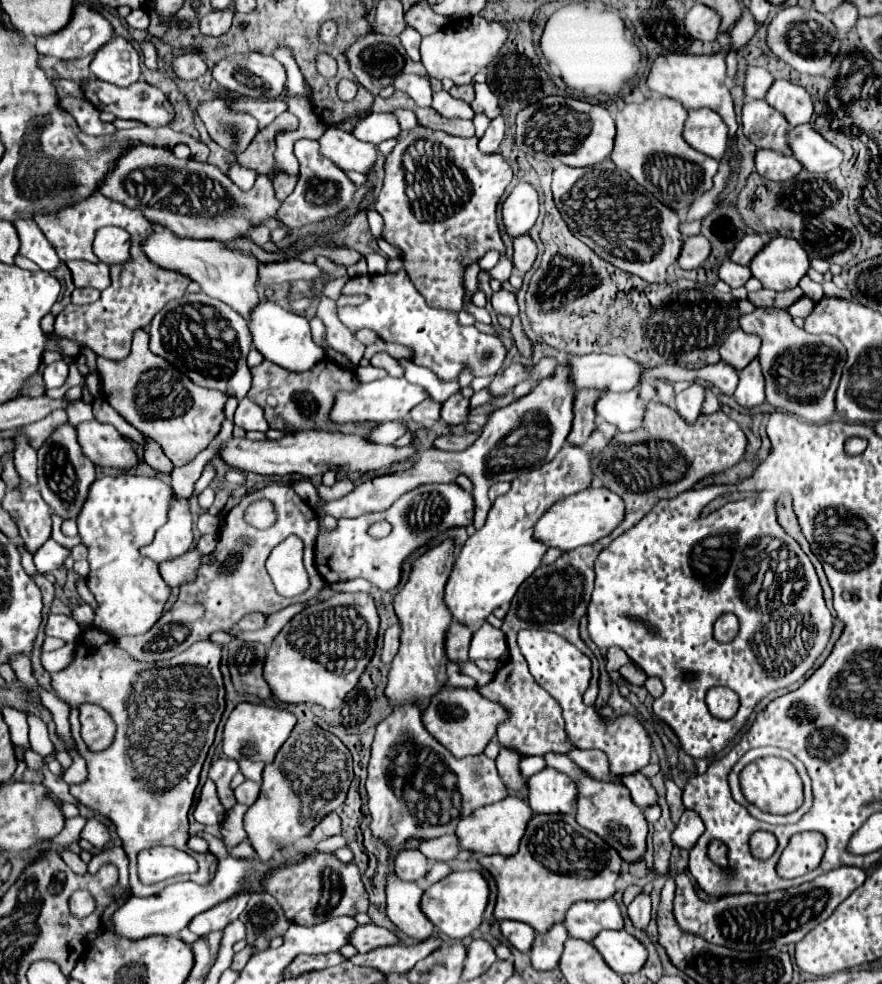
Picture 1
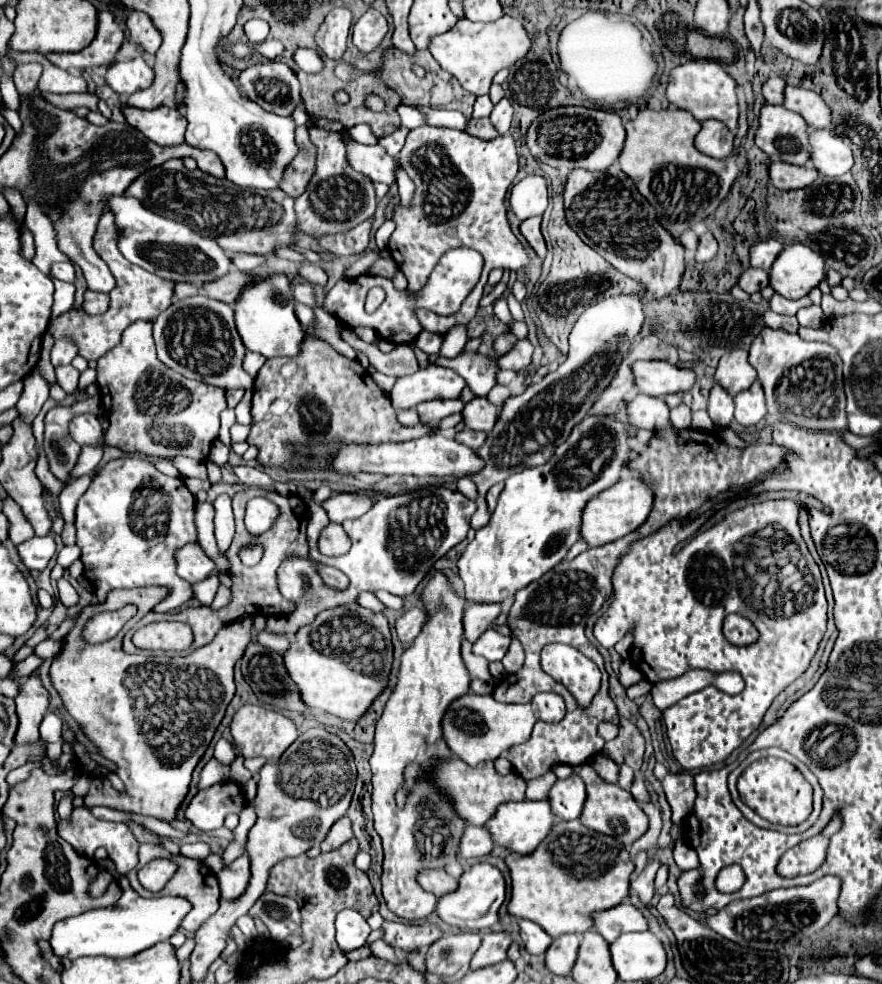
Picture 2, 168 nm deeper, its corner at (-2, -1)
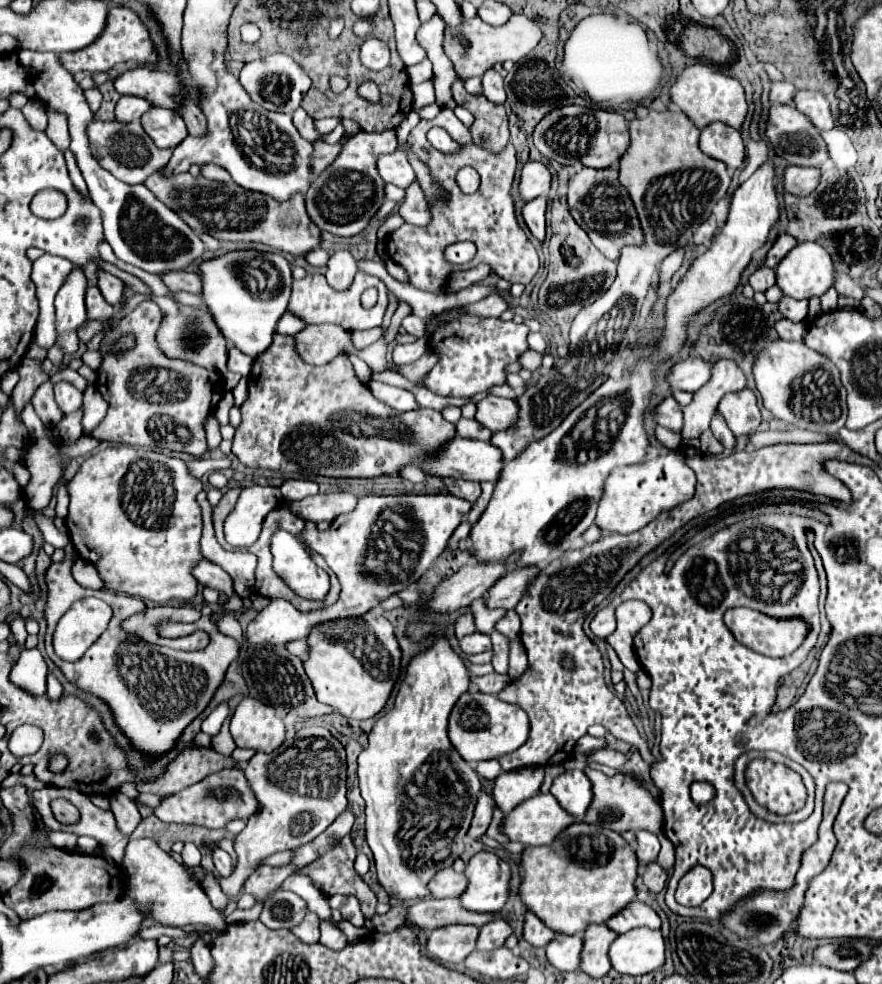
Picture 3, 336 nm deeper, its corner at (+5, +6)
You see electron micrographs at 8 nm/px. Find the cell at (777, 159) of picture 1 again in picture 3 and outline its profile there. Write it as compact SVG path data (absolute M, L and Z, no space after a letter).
M788 166L784 172L784 190L794 196L810 196L820 182L818 168Z

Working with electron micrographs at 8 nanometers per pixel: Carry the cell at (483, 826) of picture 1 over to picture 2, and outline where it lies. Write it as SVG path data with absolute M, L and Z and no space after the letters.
M523 799L517 803L513 801L511 805L501 805L495 811L495 817L491 817L491 821L487 821L485 827L491 833L491 839L495 841L495 845L501 845L501 847L521 853L521 855L527 855L535 849L535 845L539 845L547 837L553 823L555 823L555 815L549 809L549 801Z

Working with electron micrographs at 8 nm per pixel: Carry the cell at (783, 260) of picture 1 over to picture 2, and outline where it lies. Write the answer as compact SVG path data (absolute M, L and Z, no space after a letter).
M803 243L787 245L769 271L769 285L787 299L805 297L825 277L825 263Z

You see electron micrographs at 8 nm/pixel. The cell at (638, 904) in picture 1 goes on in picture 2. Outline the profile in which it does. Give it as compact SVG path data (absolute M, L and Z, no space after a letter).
M651 861L643 869L643 873L631 883L631 887L637 891L637 895L639 895L639 899L641 899L643 905L649 905L649 901L653 899L653 879L655 879L657 869L659 869L659 863L657 861Z

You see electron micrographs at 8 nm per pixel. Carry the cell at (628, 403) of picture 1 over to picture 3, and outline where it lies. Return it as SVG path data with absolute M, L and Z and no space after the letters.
M668 396L668 398L656 408L654 420L656 420L660 426L664 426L664 428L668 428L668 430L672 430L672 432L680 432L680 430L682 430L682 424L684 424L680 404L678 404L672 396Z

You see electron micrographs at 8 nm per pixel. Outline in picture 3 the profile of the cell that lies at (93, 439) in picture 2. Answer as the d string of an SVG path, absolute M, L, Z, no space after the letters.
M64 380L56 382L54 392L56 392L56 402L64 414L76 412L82 406L82 392L76 390L70 382L64 382Z

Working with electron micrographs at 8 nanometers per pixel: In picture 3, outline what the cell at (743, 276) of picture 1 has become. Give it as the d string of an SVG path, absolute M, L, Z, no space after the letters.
M758 268L752 276L750 276L750 286L756 292L766 292L770 286L776 284L776 272L772 268Z

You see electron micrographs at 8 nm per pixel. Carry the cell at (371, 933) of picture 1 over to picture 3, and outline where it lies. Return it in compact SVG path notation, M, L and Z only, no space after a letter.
M446 898L446 900L418 900L414 906L410 906L408 920L422 930L434 930L448 924L474 924L484 926L492 922L498 914L474 914L472 910L464 910L460 906L458 898Z

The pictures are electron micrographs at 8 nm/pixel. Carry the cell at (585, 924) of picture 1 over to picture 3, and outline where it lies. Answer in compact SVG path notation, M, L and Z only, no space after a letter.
M636 900L630 906L626 906L624 910L620 910L620 914L612 916L606 924L614 932L624 934L624 932L628 932L632 928L640 928L640 926L646 926L646 928L652 928L652 930L660 930L662 920L648 904Z

